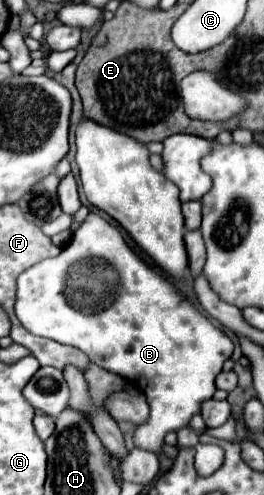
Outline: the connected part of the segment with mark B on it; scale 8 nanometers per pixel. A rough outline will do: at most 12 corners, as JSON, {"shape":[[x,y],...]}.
{"shape":[[97,213],[17,319],[145,385],[135,445],[199,413],[233,341]]}

